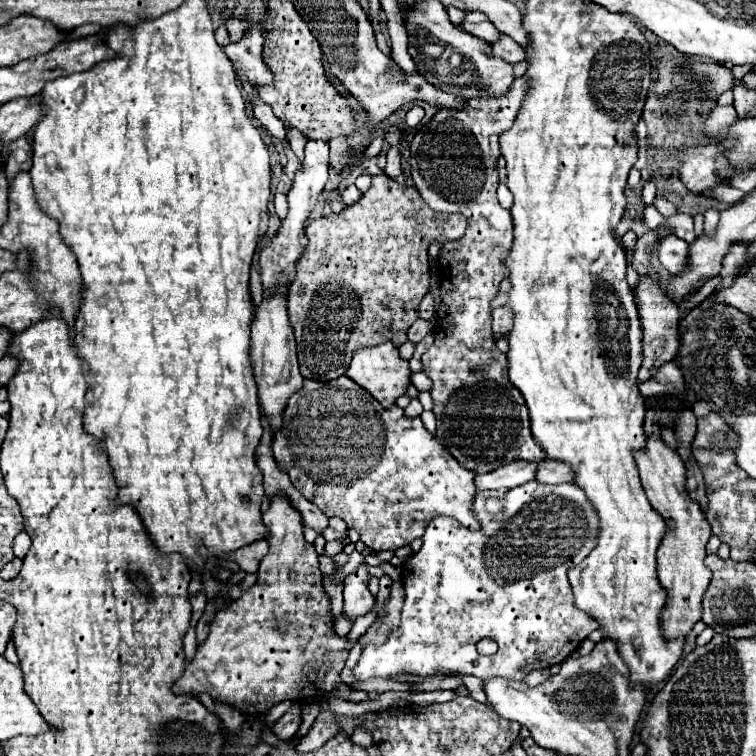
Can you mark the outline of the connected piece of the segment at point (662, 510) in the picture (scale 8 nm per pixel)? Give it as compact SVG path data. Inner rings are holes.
M648 441L646 447L636 453L636 465L652 507L668 523L668 533L658 549L660 583L664 583L664 589L668 589L668 605L662 613L662 629L666 637L688 635L694 623L702 617L702 595L712 577L712 571L704 565L706 543L712 531L700 505L690 499L686 489L686 467L674 449L668 449L664 441Z

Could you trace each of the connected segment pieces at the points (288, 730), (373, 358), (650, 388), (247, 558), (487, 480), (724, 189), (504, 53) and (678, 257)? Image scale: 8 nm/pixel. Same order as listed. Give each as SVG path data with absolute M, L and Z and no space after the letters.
M292 703L290 711L286 711L280 721L272 727L272 731L280 737L280 739L290 739L296 735L298 727L302 723L302 717L300 717L300 705L298 703Z
M390 341L374 345L374 347L358 347L354 351L354 355L352 355L352 361L350 361L350 367L348 367L346 375L354 383L358 383L360 387L364 387L384 407L394 405L394 401L402 393L406 393L406 387L410 385L410 367L408 367L408 361L404 361L398 355L398 349Z
M668 361L666 365L656 369L656 375L640 381L638 389L642 397L652 397L660 393L680 393L680 385L684 385L684 377L680 367L674 361Z
M258 539L252 545L246 545L246 547L234 551L232 557L222 557L222 559L236 563L246 573L256 573L258 565L260 565L260 561L262 561L262 557L266 553L268 553L268 541L266 539Z
M514 461L512 465L504 465L492 473L486 475L476 475L476 489L484 491L484 489L500 489L500 491L508 491L516 485L524 485L528 481L534 479L536 473L536 463L528 463L528 461Z
M718 185L716 189L710 191L710 197L712 197L712 199L716 199L716 201L720 201L720 203L726 203L726 205L730 205L732 201L738 201L740 195L744 195L744 193L738 191L738 189L732 189L732 187L728 187L728 185Z
M500 33L500 39L496 43L490 43L490 49L492 49L494 57L500 57L500 59L508 61L510 65L524 61L524 49L506 33Z
M674 233L662 237L658 241L658 259L666 267L666 271L674 273L684 265L684 257L688 257L688 243Z

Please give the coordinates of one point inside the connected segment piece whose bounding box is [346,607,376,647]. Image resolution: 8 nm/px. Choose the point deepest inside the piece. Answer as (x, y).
(361, 626)

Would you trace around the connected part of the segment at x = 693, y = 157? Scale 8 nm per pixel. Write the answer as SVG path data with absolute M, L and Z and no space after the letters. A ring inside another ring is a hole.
M718 143L684 145L674 153L678 161L680 181L692 191L702 193L728 177L728 161L720 153Z

